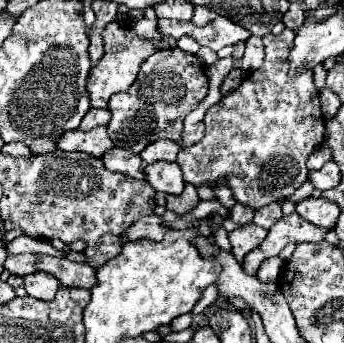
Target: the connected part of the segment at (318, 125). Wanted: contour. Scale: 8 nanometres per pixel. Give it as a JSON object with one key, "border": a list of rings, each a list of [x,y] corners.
{"border":[[[286,28],[282,34],[266,34],[262,40],[266,48],[264,64],[248,74],[238,90],[226,94],[206,112],[204,138],[178,152],[176,162],[184,172],[184,180],[190,184],[186,184],[182,194],[166,196],[166,210],[180,216],[188,214],[200,202],[194,186],[210,186],[220,176],[228,178],[234,198],[254,210],[288,198],[308,178],[306,158],[324,142],[326,128],[312,72],[302,70],[296,78],[288,76],[288,54],[294,42],[292,30]]]}

